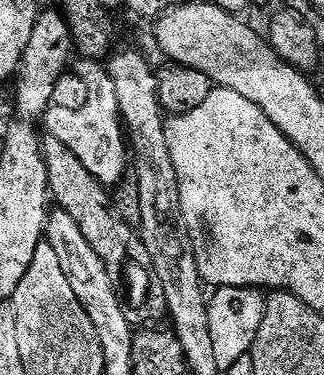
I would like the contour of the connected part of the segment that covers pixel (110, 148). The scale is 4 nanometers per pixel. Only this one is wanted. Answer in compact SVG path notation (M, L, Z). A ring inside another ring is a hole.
M90 86L87 90L87 102L79 110L66 110L63 106L50 106L43 117L43 128L48 135L63 142L63 146L67 146L67 150L71 150L71 154L75 154L75 158L79 158L79 162L83 162L83 167L90 172L91 178L95 178L100 184L116 186L126 179L127 137L120 119L109 120L108 114L105 113L105 100L103 97L97 96L96 87Z

